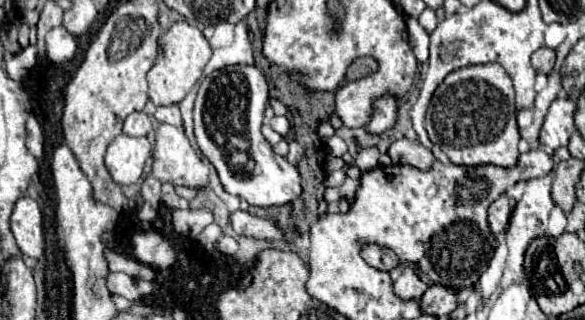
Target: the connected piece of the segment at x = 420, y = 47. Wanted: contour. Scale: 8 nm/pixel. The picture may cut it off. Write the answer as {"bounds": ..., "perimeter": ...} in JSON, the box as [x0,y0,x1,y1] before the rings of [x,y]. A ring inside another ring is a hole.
{"bounds":[406,17,430,63],"perimeter":[[[408,17],[406,19],[406,25],[408,25],[408,29],[412,29],[412,49],[414,49],[414,55],[416,55],[416,59],[420,63],[424,63],[428,59],[428,43],[430,43],[430,37],[420,27],[420,23],[418,23],[416,17]]]}

